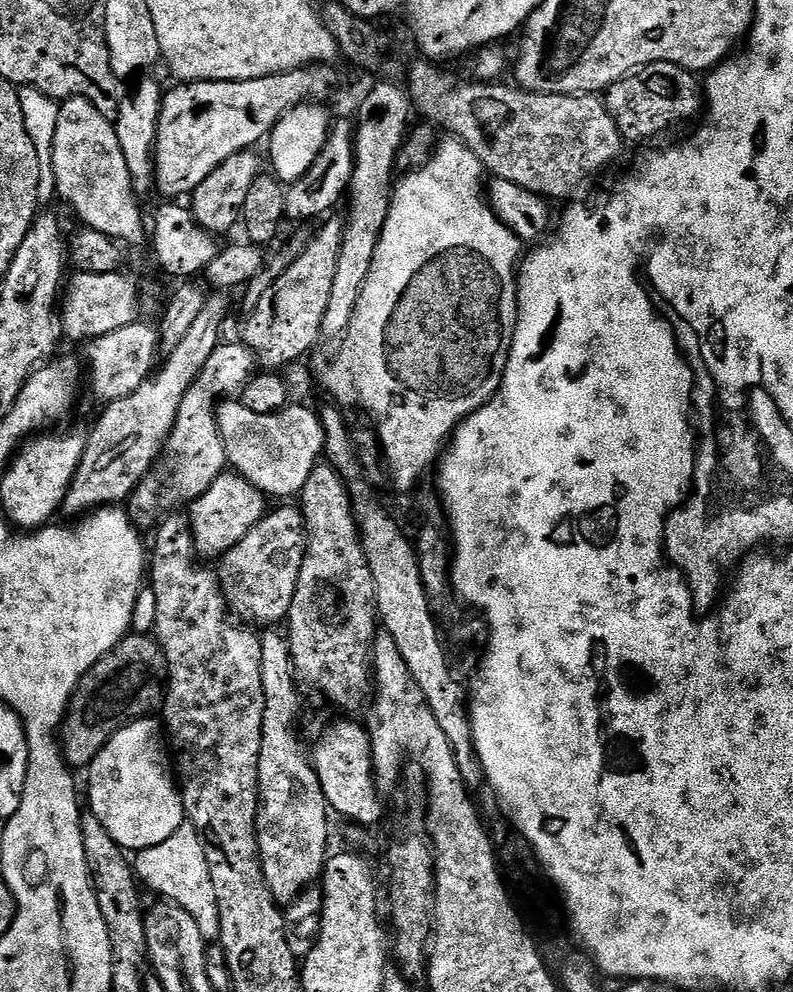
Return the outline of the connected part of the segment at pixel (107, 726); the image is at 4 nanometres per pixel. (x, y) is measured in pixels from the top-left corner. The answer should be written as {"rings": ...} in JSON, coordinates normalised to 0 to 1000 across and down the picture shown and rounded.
{"rings":[[[190,640],[158,641],[148,653],[140,653],[96,692],[73,738],[81,765],[92,775],[110,775],[151,734],[201,719],[207,713],[207,699],[211,697],[212,668],[202,648]]]}

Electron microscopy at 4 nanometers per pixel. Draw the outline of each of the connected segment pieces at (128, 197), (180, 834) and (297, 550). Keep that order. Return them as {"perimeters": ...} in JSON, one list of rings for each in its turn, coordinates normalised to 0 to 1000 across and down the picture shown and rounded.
{"perimeters":[[[[95,97],[92,101],[82,101],[76,105],[73,127],[68,131],[68,151],[66,166],[71,180],[69,193],[96,213],[96,218],[105,229],[129,232],[140,242],[150,242],[153,247],[172,246],[184,238],[184,218],[177,215],[174,196],[164,179],[164,167],[159,165],[159,155],[149,143],[146,126],[135,121],[112,101]]],[[[233,829],[224,837],[219,837],[219,841],[214,841],[214,845],[209,845],[209,849],[170,860],[169,874],[173,884],[185,894],[188,891],[194,898],[203,899],[208,908],[230,913],[230,917],[235,917],[235,921],[240,921],[240,925],[250,929],[250,938],[255,938],[259,949],[276,949],[277,922],[270,889],[265,885],[262,861],[257,848],[243,831]]],[[[373,510],[347,512],[276,566],[277,591],[291,620],[313,631],[348,631],[352,625],[362,626],[381,575],[386,551],[383,517]]]]}

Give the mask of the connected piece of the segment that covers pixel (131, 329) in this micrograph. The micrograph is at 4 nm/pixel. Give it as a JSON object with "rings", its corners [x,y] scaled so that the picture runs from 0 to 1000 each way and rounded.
{"rings":[[[173,325],[164,329],[154,329],[154,333],[144,333],[132,339],[124,339],[110,348],[111,371],[116,374],[116,395],[130,405],[140,405],[149,401],[159,401],[159,397],[169,397],[174,389],[183,387],[199,367],[202,354],[202,337],[195,330],[183,325]]]}

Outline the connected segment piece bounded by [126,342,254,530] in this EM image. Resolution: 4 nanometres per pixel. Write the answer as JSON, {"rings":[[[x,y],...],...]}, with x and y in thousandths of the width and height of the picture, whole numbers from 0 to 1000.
{"rings":[[[305,345],[279,346],[277,350],[270,353],[270,357],[265,357],[260,369],[250,377],[240,393],[235,393],[230,409],[224,409],[224,421],[219,421],[219,431],[212,439],[209,459],[204,464],[208,476],[203,480],[197,480],[198,478],[183,480],[182,485],[168,494],[159,505],[160,518],[173,533],[195,533],[208,517],[221,513],[217,511],[222,507],[236,509],[248,504],[251,500],[260,498],[260,494],[265,494],[265,490],[270,490],[272,483],[285,475],[289,466],[277,430],[272,424],[275,404],[306,396],[308,390],[313,388],[319,378],[320,360],[318,354]]]}

